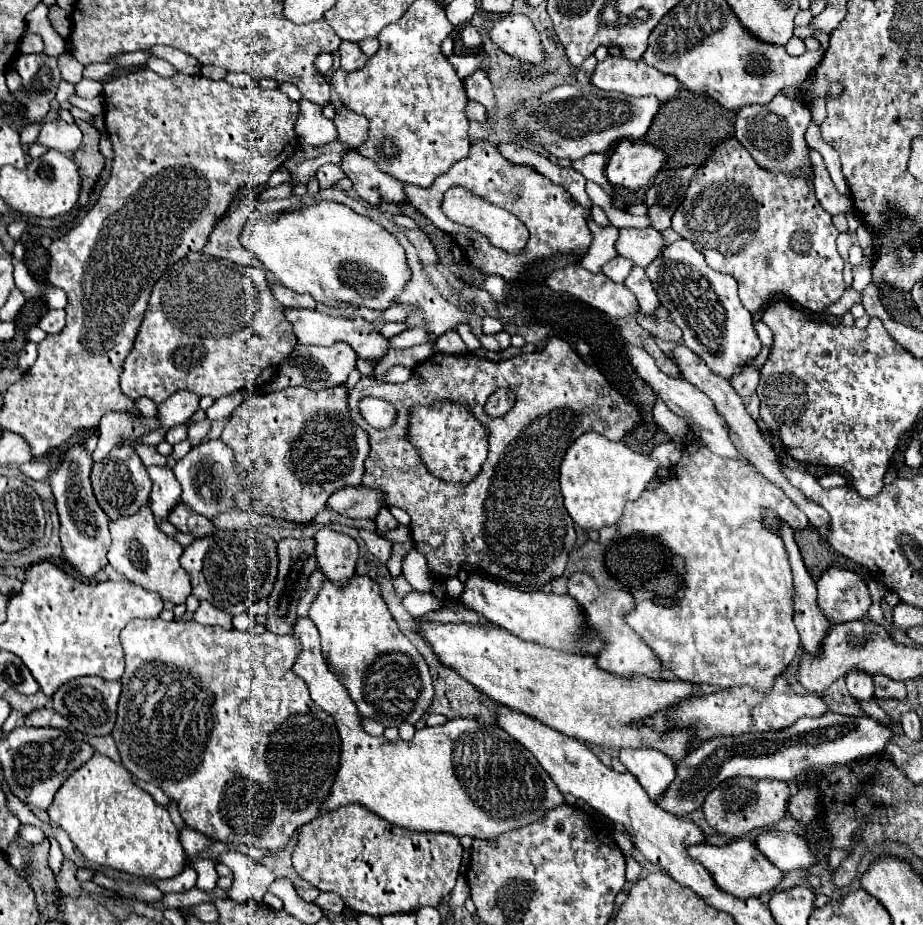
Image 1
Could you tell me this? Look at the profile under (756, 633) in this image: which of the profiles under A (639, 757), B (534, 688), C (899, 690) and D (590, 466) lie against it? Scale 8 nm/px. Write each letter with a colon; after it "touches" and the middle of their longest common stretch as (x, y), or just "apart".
A: apart
B: touches (687, 680)
C: apart
D: touches (627, 503)

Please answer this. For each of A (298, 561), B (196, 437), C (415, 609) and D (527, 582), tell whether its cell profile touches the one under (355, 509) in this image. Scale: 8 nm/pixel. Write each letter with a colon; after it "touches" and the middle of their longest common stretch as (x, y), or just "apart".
A: apart
B: apart
C: apart
D: touches (376, 489)

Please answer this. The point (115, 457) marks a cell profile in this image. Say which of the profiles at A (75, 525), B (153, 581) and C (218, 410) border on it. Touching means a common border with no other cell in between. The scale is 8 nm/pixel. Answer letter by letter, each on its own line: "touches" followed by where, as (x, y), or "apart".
A: touches (95, 496)
B: touches (130, 514)
C: apart

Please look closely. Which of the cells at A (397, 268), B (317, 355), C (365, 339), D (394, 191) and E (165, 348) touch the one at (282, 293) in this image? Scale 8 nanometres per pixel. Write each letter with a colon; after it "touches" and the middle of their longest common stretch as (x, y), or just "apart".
A: touches (295, 291)
B: apart
C: touches (300, 307)
D: apart
E: touches (275, 297)

